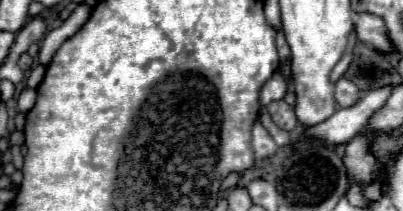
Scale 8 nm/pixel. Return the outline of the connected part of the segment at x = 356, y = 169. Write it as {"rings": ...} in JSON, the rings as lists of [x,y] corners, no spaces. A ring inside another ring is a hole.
{"rings":[[[356,135],[344,149],[344,163],[348,167],[350,181],[356,183],[368,183],[376,171],[384,171],[384,167],[372,157],[368,151],[370,143],[364,135]]]}

